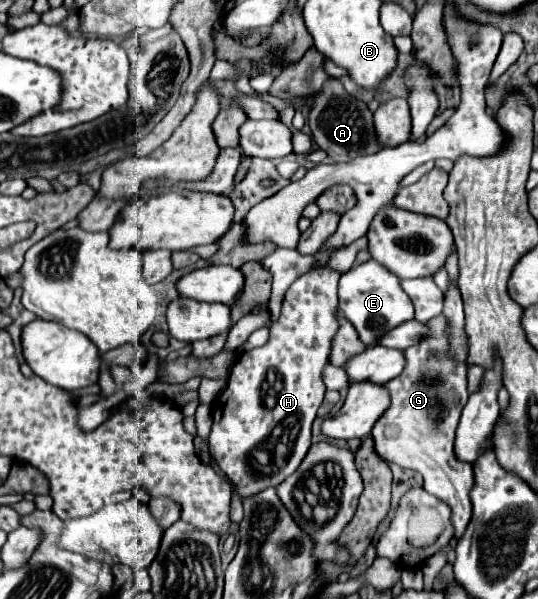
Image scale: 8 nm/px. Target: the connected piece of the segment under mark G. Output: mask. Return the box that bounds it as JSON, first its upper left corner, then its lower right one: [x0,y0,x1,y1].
[373,316,473,538]

